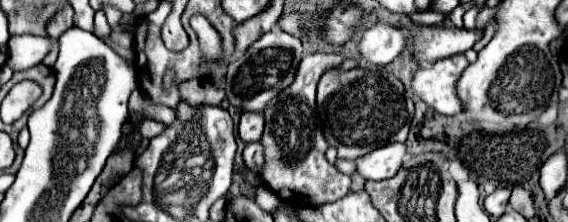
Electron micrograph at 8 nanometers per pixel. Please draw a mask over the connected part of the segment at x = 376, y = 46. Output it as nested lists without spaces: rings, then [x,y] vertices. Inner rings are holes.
[[[386,21],[374,23],[370,29],[364,31],[358,51],[360,55],[374,65],[384,67],[386,63],[392,63],[406,47],[406,37],[402,31]]]

